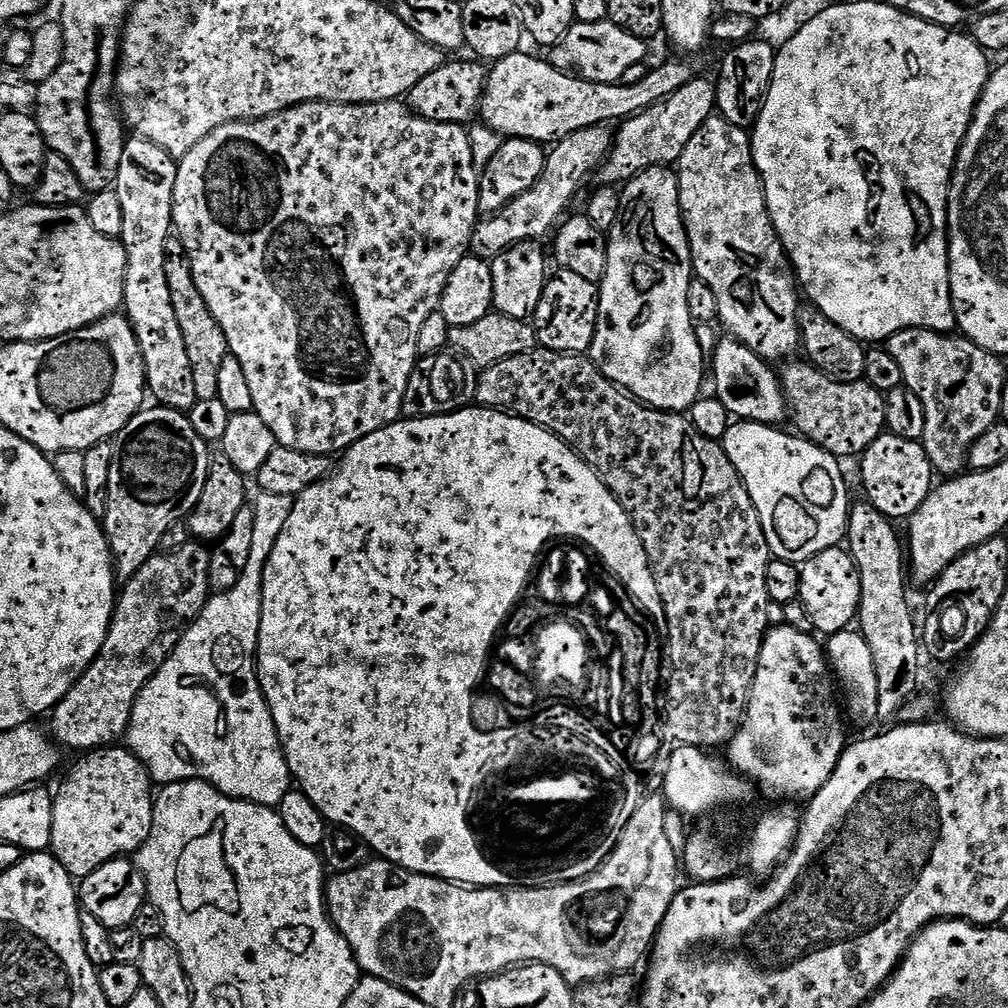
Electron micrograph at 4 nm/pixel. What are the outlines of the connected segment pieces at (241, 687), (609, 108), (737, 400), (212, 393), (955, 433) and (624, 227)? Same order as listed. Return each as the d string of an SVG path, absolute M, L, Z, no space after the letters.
M245 565L239 575L239 580L226 592L209 595L208 602L199 616L184 629L176 647L172 649L164 665L160 667L146 682L146 686L138 694L132 707L132 718L128 721L126 731L126 747L133 752L157 785L178 784L186 780L205 780L213 784L219 792L233 796L235 800L249 800L251 804L263 804L266 808L276 808L282 798L290 791L290 773L284 752L280 749L280 739L274 726L274 718L268 709L268 703L260 689L256 677L256 633L260 630L260 607L262 606L262 578L260 574L251 574L249 566Z
M521 50L510 54L506 58L495 61L488 72L488 80L484 83L484 93L480 99L479 119L490 130L494 130L502 138L513 140L534 140L541 146L551 146L558 140L565 140L570 134L578 130L586 130L595 124L607 125L608 120L623 122L629 116L637 116L642 110L670 98L682 86L697 79L695 59L668 60L661 68L649 67L642 78L633 84L599 84L583 80L577 76L567 76L560 72L547 59L527 56L527 51Z
M724 336L717 341L716 349L710 357L710 384L716 387L714 395L722 402L722 406L726 406L729 417L740 422L753 420L755 424L783 425L783 420L789 415L788 402L784 399L784 387L780 385L780 377L775 371L772 373L772 368L769 361L763 360L761 356L754 354L754 350L732 337Z
M169 238L164 243L164 270L166 286L170 288L170 302L174 308L174 318L178 320L182 342L186 346L186 358L190 362L190 374L194 382L197 400L214 399L218 394L218 372L222 362L230 355L228 343L222 334L222 326L214 322L214 314L206 306L198 286L194 286L194 274L188 265L188 256L178 238Z
M925 328L902 330L888 339L886 347L902 370L903 387L909 388L918 402L922 402L925 423L921 444L931 460L933 471L939 475L942 473L942 476L957 475L963 469L963 458L967 455L968 447L1000 420L1001 392L1006 386L1005 361L963 334L935 332Z
M667 167L649 168L639 179L633 178L623 185L619 202L619 216L606 232L608 257L604 279L598 285L600 305L590 359L607 380L641 404L659 412L684 414L702 395L700 387L706 384L706 357L699 349L686 304L687 287L694 279L694 269L684 218L680 215L680 187Z

